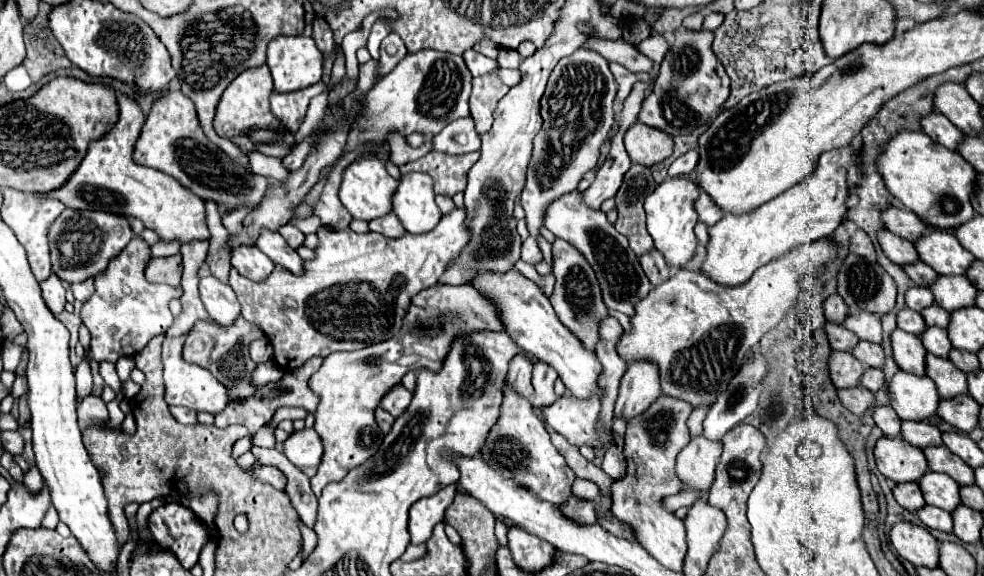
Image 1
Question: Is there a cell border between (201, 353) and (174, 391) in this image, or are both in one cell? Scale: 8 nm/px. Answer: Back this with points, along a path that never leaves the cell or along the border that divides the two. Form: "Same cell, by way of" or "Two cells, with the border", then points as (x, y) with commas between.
Two cells, with the border (184, 336), (182, 358), (187, 363), (208, 369), (221, 383), (230, 387), (230, 400)

